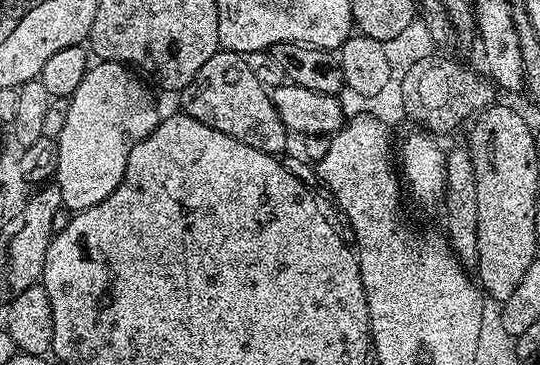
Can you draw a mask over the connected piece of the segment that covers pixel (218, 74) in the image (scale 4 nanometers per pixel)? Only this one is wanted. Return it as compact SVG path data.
M222 48L216 50L209 60L205 60L197 76L189 80L187 87L181 91L181 98L182 113L188 114L193 120L201 120L201 124L209 124L209 128L217 132L225 132L225 136L241 140L241 144L249 144L249 148L257 148L257 152L279 156L287 150L289 132L285 124L281 124L277 108L273 108L268 87L263 86L257 76L253 76L244 55Z

